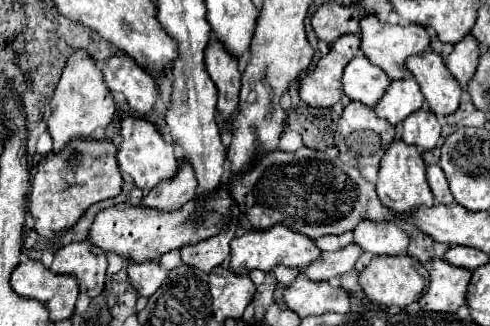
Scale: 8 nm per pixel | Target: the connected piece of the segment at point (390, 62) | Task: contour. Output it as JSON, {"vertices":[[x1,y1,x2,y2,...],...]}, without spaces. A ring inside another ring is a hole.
{"vertices":[[365,16,361,20,361,52,381,70,385,70,385,74,391,80,403,80,409,72,405,68,405,60,409,56,415,54,423,54,425,50,429,50,431,38,427,34,425,28,421,28,419,24,379,24,379,20,375,16]]}

